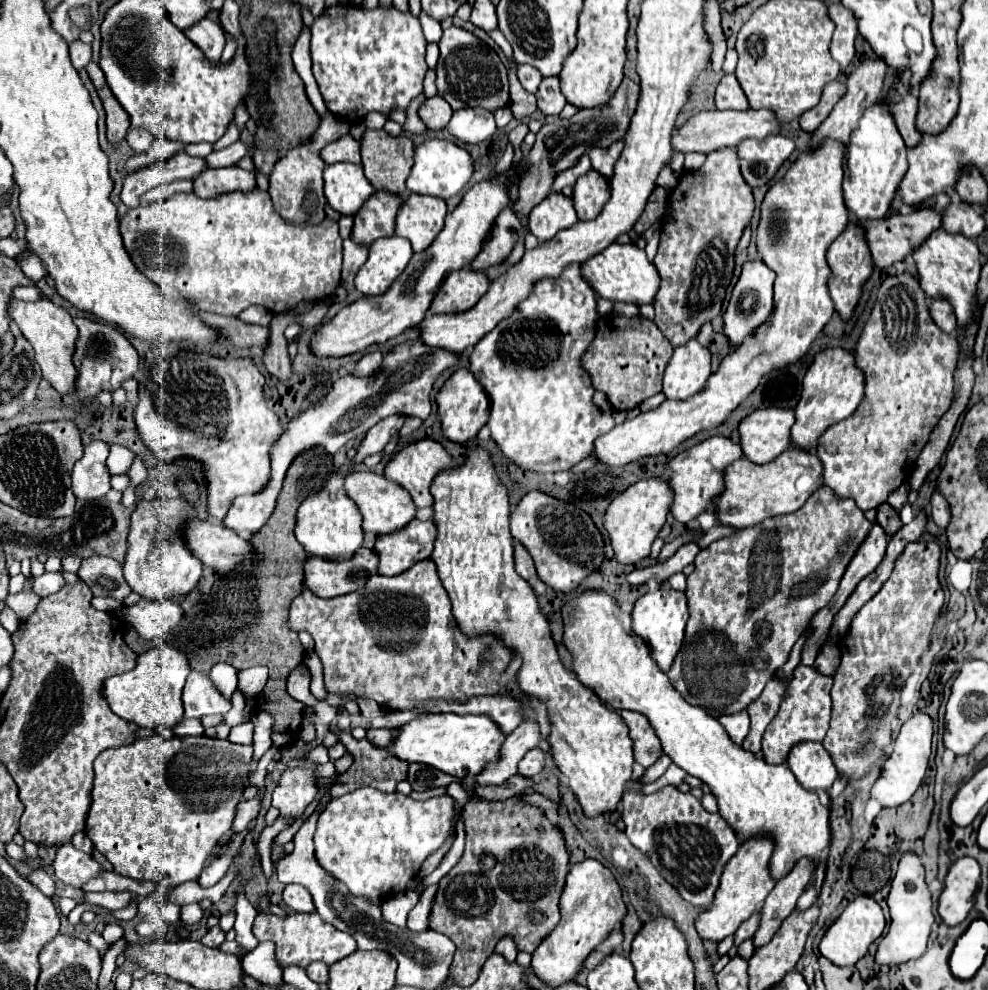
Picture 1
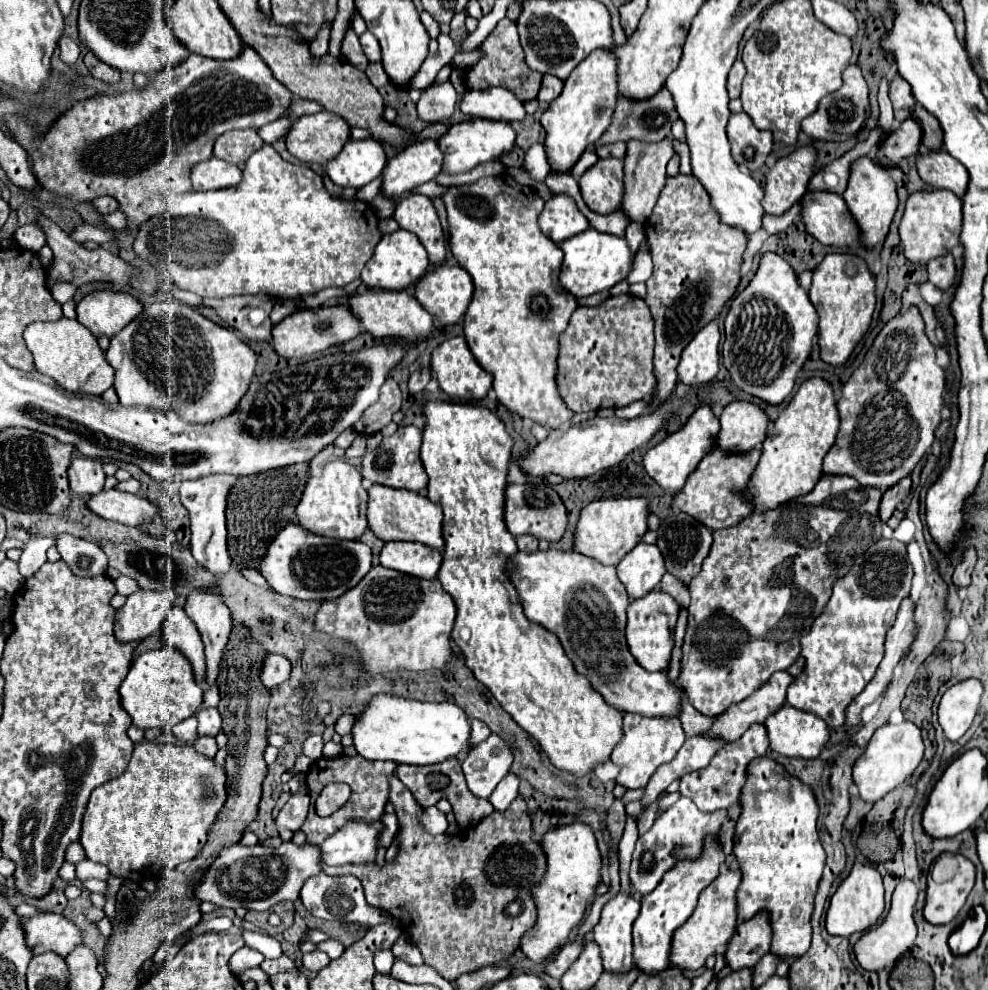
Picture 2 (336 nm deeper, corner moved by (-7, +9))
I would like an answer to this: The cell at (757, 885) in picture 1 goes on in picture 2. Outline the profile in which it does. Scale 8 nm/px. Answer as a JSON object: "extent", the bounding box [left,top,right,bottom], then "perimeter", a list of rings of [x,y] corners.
{"extent":[671,871,741,971],"perimeter":[[[725,871],[721,873],[707,889],[701,891],[697,909],[693,911],[693,917],[685,921],[673,935],[673,949],[671,949],[671,963],[679,969],[695,971],[705,965],[705,959],[713,953],[723,951],[727,941],[733,937],[735,927],[737,927],[737,899],[735,891],[741,883],[741,873],[739,871]]]}

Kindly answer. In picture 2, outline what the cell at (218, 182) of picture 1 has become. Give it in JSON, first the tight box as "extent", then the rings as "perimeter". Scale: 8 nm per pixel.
{"extent":[191,157,241,191],"perimeter":[[[217,157],[197,163],[191,169],[193,191],[225,189],[225,187],[237,185],[239,181],[241,181],[241,169],[237,165],[225,163],[223,159],[217,159]]]}

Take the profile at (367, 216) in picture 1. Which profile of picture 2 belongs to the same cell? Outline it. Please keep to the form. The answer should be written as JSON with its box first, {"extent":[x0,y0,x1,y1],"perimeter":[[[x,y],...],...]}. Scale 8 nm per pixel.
{"extent":[383,139,443,199],"perimeter":[[[421,139],[409,143],[399,155],[395,155],[383,171],[383,193],[393,199],[395,195],[413,191],[415,187],[431,181],[443,165],[443,153],[433,139]]]}

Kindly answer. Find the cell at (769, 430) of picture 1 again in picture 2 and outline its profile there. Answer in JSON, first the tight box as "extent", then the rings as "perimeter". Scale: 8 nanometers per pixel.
{"extent":[717,401,769,453],"perimeter":[[[749,401],[729,403],[719,415],[719,423],[721,423],[721,429],[717,433],[717,445],[725,449],[727,453],[745,453],[749,449],[761,447],[763,439],[767,437],[767,429],[769,429],[769,417],[757,405]]]}

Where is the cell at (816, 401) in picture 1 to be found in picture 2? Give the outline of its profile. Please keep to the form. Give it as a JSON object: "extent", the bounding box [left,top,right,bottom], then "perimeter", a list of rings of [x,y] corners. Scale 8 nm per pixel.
{"extent":[741,377,839,513],"perimeter":[[[819,377],[807,379],[773,423],[773,429],[763,441],[763,453],[751,481],[741,491],[741,497],[751,503],[753,513],[765,513],[775,509],[775,505],[809,493],[821,477],[823,457],[835,443],[837,431],[839,411],[835,405],[833,387]]]}

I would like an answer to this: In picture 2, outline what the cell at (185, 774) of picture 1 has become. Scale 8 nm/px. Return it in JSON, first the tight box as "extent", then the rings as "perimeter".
{"extent":[79,743,225,881],"perimeter":[[[137,743],[135,749],[133,749],[133,755],[131,755],[131,761],[125,769],[125,773],[113,781],[107,781],[103,785],[99,785],[93,793],[91,793],[91,799],[87,803],[87,809],[85,809],[85,815],[83,815],[83,829],[81,829],[81,837],[79,837],[79,843],[83,845],[85,853],[87,853],[87,859],[95,861],[95,863],[103,863],[109,867],[109,873],[115,875],[115,877],[121,877],[121,879],[129,879],[129,881],[147,881],[147,879],[153,879],[157,877],[157,873],[161,873],[165,867],[175,867],[183,861],[191,861],[199,851],[201,847],[205,845],[207,841],[207,831],[209,827],[213,825],[217,813],[221,811],[223,803],[225,803],[225,769],[223,767],[217,767],[213,759],[207,759],[203,755],[199,755],[191,745],[171,745],[171,743]]]}

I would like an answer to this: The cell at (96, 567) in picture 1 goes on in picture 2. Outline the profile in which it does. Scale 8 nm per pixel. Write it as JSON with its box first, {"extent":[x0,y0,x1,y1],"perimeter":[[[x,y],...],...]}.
{"extent":[55,533,107,577],"perimeter":[[[63,533],[55,539],[55,547],[75,575],[95,577],[107,573],[107,555],[97,543]]]}

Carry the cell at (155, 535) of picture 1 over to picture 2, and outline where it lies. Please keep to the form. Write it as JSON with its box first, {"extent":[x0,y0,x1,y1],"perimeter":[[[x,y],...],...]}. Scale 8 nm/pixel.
{"extent":[115,591,175,643],"perimeter":[[[143,591],[127,597],[127,603],[117,609],[115,621],[119,629],[115,629],[115,637],[119,643],[143,641],[155,631],[161,629],[165,615],[175,605],[175,595],[171,591]]]}

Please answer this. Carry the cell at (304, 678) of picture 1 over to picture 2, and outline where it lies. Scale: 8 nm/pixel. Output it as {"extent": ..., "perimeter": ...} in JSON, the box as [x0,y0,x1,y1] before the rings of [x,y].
{"extent":[261,653,291,689],"perimeter":[[[277,653],[265,655],[263,669],[261,669],[261,683],[267,689],[285,683],[289,679],[289,675],[291,675],[291,663],[287,657],[277,655]]]}

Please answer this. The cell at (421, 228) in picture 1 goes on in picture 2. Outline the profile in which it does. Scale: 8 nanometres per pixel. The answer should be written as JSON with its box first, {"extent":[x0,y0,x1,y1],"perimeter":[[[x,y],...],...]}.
{"extent":[393,193,447,265],"perimeter":[[[415,193],[399,201],[393,219],[399,223],[401,229],[407,229],[419,237],[433,265],[441,265],[445,261],[447,243],[445,243],[445,235],[443,235],[439,217],[429,197]]]}

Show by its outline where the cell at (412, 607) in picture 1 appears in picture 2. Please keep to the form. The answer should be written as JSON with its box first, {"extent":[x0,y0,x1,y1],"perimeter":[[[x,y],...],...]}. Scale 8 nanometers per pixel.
{"extent":[315,567,455,673],"perimeter":[[[373,567],[357,587],[349,593],[327,601],[321,605],[315,617],[315,627],[335,639],[341,639],[353,645],[365,663],[369,673],[387,673],[387,671],[421,671],[421,669],[441,669],[451,659],[451,629],[455,623],[455,603],[453,597],[441,587],[437,579],[417,579],[387,567]]]}

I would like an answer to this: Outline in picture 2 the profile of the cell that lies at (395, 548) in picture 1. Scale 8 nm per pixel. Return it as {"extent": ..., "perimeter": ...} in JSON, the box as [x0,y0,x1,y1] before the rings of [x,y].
{"extent":[381,541,443,579],"perimeter":[[[389,541],[381,549],[381,565],[419,577],[435,579],[441,567],[443,555],[421,543],[395,543]]]}

